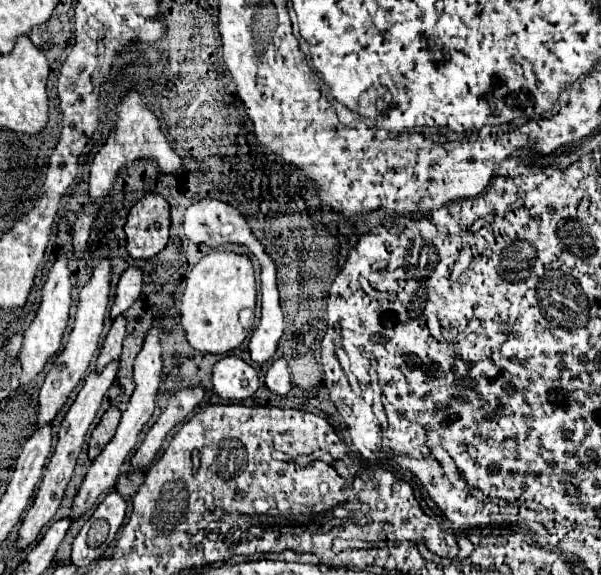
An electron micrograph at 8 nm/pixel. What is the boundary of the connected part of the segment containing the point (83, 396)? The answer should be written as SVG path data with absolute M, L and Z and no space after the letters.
M115 360L115 362L111 362L109 366L105 366L101 372L89 372L87 378L85 378L85 382L83 382L83 388L79 390L75 402L71 404L69 412L65 414L65 418L63 418L63 422L61 422L59 442L57 442L57 446L55 446L55 454L51 456L51 460L49 460L49 464L47 464L47 470L45 470L45 476L43 476L41 486L39 486L39 492L37 492L37 496L35 496L35 502L33 502L33 506L29 508L25 520L23 520L21 528L19 528L19 540L17 540L17 546L19 546L19 548L25 548L27 544L35 542L35 538L37 538L39 532L41 532L41 528L55 516L55 512L57 512L57 508L59 508L59 504L61 504L63 492L65 492L65 488L67 488L67 482L69 482L69 478L71 478L71 474L73 474L73 468L75 468L75 464L77 464L77 456L79 456L79 452L81 452L85 434L87 434L87 430L89 430L89 426L91 426L91 422L93 422L93 418L95 418L99 406L101 406L101 400L103 400L105 392L107 392L107 390L111 388L111 384L115 382L117 366L119 366L119 362Z

